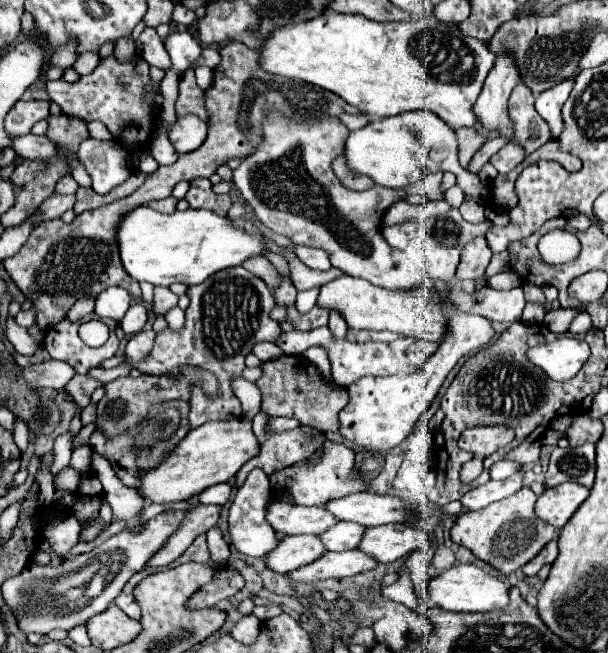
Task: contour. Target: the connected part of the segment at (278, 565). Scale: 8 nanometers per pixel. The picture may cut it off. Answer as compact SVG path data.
M287 536L265 558L267 558L267 566L273 572L289 574L301 566L319 560L325 552L327 550L319 540L319 536Z

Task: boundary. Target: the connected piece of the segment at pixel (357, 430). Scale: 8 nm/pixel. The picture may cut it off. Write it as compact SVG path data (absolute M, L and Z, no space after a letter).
M445 304L445 312L449 312L451 322L449 340L439 346L439 350L427 360L423 370L405 376L363 376L347 388L349 404L339 412L339 432L343 434L343 438L351 440L359 448L367 448L373 452L391 450L399 446L409 436L419 416L429 408L453 366L471 352L479 352L481 348L489 346L495 338L491 322L483 316L457 312L455 308L449 308L449 304Z

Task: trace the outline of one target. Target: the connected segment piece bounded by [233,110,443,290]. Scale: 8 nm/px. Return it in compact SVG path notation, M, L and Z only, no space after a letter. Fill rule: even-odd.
M269 110L261 124L263 140L257 144L257 150L245 156L233 170L233 184L265 226L291 238L295 244L325 250L331 258L331 266L339 268L343 274L365 278L391 290L409 290L415 286L435 290L431 280L417 270L405 254L391 254L391 246L381 234L381 222L387 208L407 194L415 192L425 194L429 200L441 200L439 186L443 172L429 174L419 184L401 192L381 186L363 192L349 192L337 184L337 176L333 176L331 170L331 162L343 152L345 136L349 134L339 118L293 122L281 112Z

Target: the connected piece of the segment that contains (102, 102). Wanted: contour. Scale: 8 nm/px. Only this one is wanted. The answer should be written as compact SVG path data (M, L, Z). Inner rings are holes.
M111 53L110 56L99 62L99 66L91 74L81 76L73 84L69 84L65 80L57 80L57 82L47 80L45 88L47 88L49 100L57 102L65 114L85 118L87 122L91 122L91 120L103 122L115 140L123 140L123 142L133 140L135 144L145 146L149 142L151 124L155 124L155 108L163 104L163 96L161 96L161 92L157 92L153 106L143 104L141 96L143 96L145 84L149 82L150 67L142 57L138 57L134 67L134 58L128 63L121 63L117 62Z

